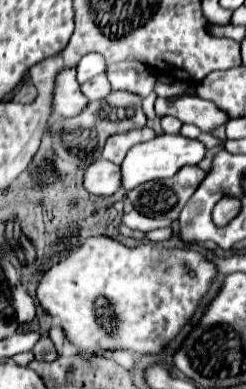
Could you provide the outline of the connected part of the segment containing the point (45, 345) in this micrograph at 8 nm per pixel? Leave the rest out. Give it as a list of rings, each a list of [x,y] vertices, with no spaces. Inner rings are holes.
[[[49,337],[41,339],[33,347],[33,351],[35,351],[35,359],[41,359],[41,361],[55,361],[59,357],[59,353],[57,353],[57,349],[55,349],[55,345],[53,345],[53,341]]]

